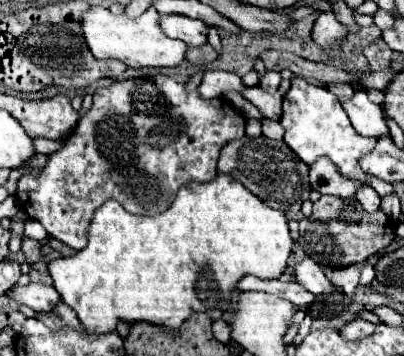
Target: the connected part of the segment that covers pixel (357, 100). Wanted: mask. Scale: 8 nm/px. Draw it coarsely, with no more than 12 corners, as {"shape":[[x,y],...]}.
{"shape":[[358,89],[340,103],[360,135],[388,135],[382,107]]}

